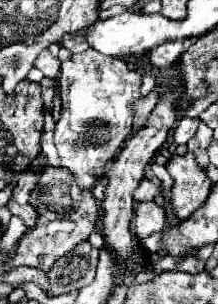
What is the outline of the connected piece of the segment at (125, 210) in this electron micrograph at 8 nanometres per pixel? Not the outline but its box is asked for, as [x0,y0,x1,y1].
[102,93,178,259]

